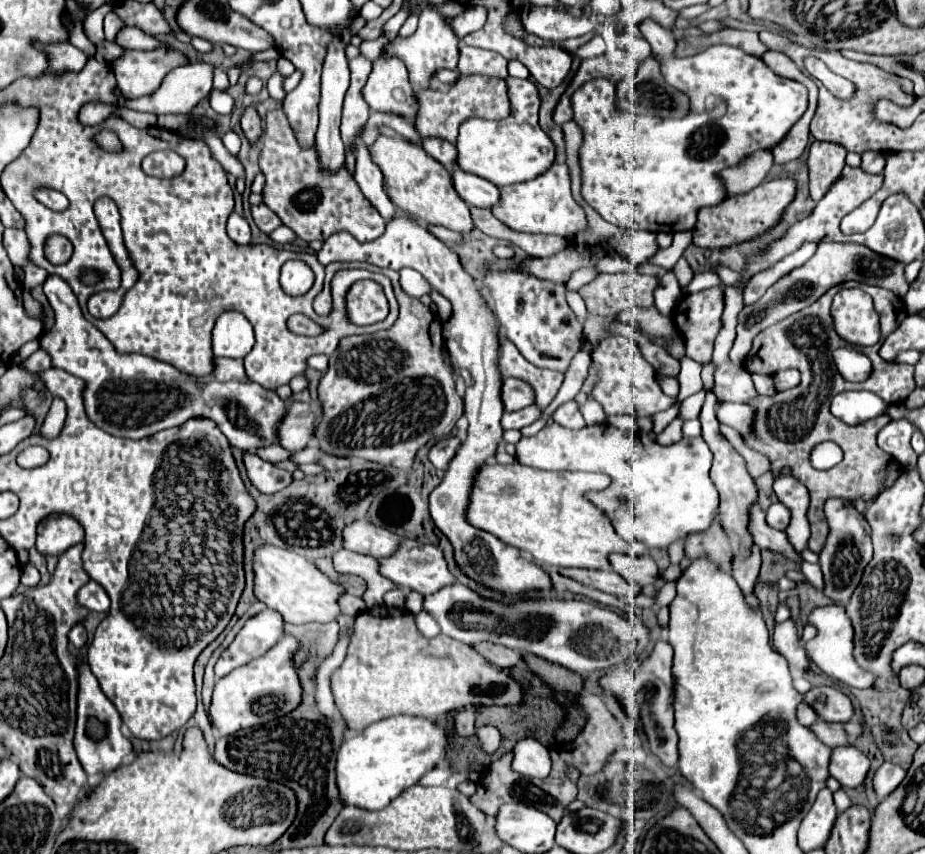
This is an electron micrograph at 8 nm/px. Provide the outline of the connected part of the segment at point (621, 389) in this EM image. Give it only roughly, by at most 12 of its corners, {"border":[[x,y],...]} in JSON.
{"border":[[635,341],[593,353],[593,397],[607,415],[649,417],[673,407]]}

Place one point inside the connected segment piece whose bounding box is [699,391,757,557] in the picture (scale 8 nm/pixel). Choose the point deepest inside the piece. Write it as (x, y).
(737, 492)

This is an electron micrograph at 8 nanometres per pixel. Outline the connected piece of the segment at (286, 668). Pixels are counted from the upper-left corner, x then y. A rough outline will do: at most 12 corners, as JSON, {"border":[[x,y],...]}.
{"border":[[283,635],[215,683],[219,735],[273,721],[301,703]]}

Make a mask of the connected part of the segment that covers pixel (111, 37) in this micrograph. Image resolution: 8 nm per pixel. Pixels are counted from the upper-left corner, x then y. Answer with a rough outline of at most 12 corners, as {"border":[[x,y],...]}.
{"border":[[115,11],[105,15],[105,39],[115,43],[117,31],[125,27]]}

